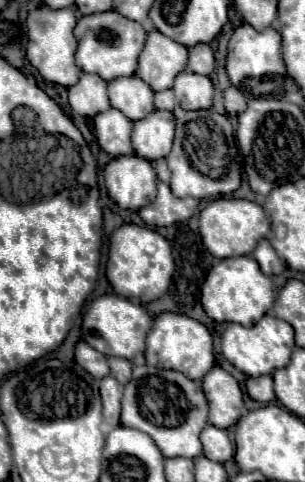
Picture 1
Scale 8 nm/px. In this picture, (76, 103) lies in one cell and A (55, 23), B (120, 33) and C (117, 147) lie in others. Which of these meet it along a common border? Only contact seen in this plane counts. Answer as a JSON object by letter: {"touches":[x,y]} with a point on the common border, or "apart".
{"A":{"touches":[76,81]},"B":{"touches":[95,74]},"C":{"touches":[102,112]}}

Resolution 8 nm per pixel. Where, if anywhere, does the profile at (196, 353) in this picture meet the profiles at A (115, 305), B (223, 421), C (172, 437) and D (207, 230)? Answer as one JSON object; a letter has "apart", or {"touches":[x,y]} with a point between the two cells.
{"A":{"touches":[146,335]},"B":{"touches":[207,372]},"C":{"touches":[172,370]},"D":"apart"}

